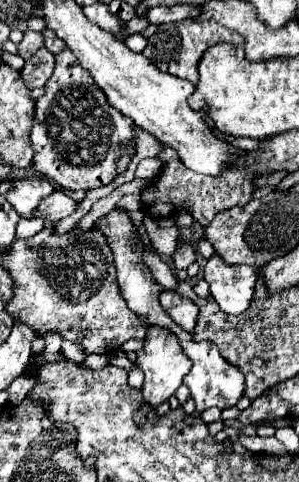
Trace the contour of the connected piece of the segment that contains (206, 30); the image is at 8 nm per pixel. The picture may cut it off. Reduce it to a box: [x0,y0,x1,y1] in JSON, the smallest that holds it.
[142,19,244,85]

